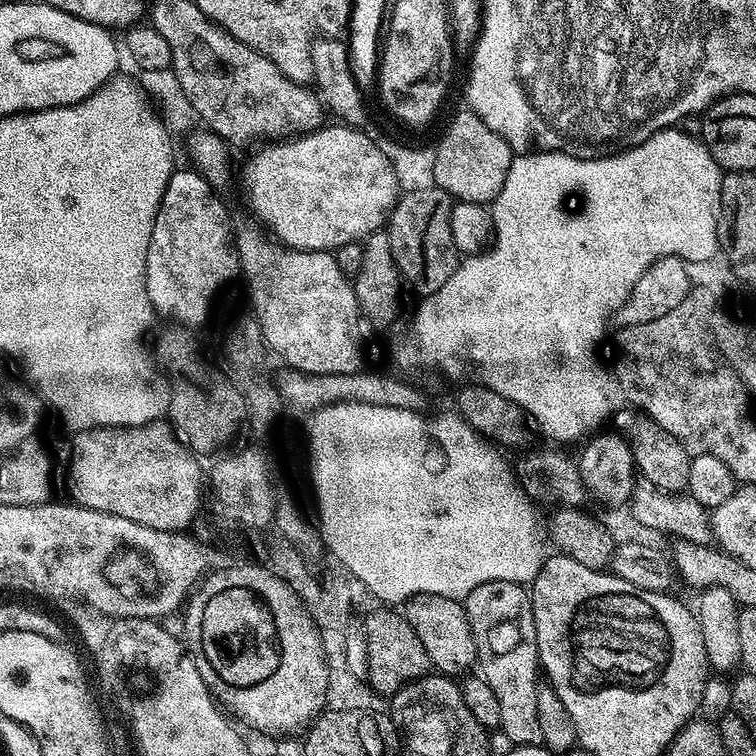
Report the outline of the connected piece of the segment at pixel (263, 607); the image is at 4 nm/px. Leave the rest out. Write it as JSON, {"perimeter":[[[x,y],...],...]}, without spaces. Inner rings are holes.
{"perimeter":[[[262,592],[258,594],[258,608],[264,614],[264,620],[258,626],[238,626],[238,628],[204,628],[206,636],[206,648],[216,664],[216,668],[222,672],[222,676],[234,684],[252,684],[266,676],[266,680],[276,674],[276,670],[282,664],[284,648],[282,648],[282,636],[278,628],[278,620],[274,614],[274,608],[270,604],[270,596],[266,598]]]}

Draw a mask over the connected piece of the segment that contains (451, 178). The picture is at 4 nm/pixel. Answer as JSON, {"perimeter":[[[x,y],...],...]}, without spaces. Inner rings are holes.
{"perimeter":[[[470,110],[463,111],[449,122],[444,137],[434,144],[433,182],[435,187],[446,190],[453,201],[488,206],[502,190],[506,174],[510,174],[514,153],[501,136],[482,122],[482,118]]]}

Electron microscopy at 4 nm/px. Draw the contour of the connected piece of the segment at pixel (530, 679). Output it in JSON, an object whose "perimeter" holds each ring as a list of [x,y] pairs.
{"perimeter":[[[486,582],[482,586],[474,586],[470,594],[463,597],[466,618],[470,622],[470,630],[474,634],[476,647],[476,664],[479,675],[494,690],[498,698],[498,707],[502,709],[499,731],[509,741],[509,745],[525,744],[534,746],[543,745],[541,727],[538,726],[537,699],[535,688],[538,683],[538,653],[536,650],[536,625],[532,623],[532,602],[525,585],[514,582]]]}

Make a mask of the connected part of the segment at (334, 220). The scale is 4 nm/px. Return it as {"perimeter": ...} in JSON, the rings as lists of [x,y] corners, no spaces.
{"perimeter":[[[340,122],[333,123],[333,125],[333,128],[321,126],[315,132],[305,132],[303,136],[271,143],[269,146],[264,146],[260,152],[260,177],[252,184],[252,204],[256,207],[257,214],[260,215],[258,217],[259,223],[265,229],[271,230],[275,239],[279,240],[281,244],[285,244],[287,248],[297,248],[299,252],[332,252],[344,244],[355,244],[363,241],[365,237],[381,231],[387,225],[388,217],[392,215],[396,201],[402,195],[394,166],[391,165],[391,159],[382,154],[377,141],[373,138],[371,140],[366,133],[360,132],[364,130],[359,127],[345,126]]]}

